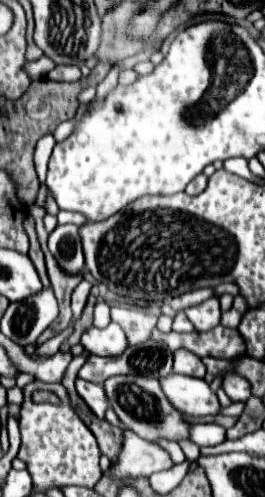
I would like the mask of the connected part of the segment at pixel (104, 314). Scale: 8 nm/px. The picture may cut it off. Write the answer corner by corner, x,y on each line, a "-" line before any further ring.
104,301
97,302
94,308
93,324
97,327
106,327
110,323
110,307

